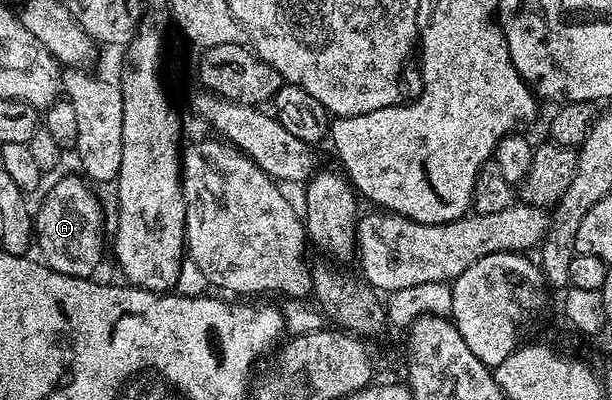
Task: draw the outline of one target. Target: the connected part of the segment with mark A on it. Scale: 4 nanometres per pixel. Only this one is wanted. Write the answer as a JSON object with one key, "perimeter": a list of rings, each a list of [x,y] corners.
{"perimeter":[[[78,175],[75,176],[65,176],[59,179],[46,194],[39,210],[37,211],[36,209],[34,215],[35,246],[36,249],[39,248],[43,252],[44,255],[42,255],[42,257],[45,265],[50,266],[53,271],[59,272],[61,275],[75,276],[76,278],[87,278],[94,275],[95,272],[93,271],[96,270],[97,264],[103,256],[103,210],[98,198],[91,190],[93,188],[82,177],[79,177]]]}

